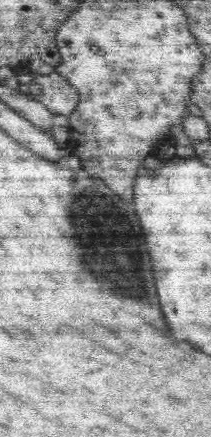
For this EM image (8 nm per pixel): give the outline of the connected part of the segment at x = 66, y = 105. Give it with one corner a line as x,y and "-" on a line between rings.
58,73
36,77
30,96
45,105
54,115
69,115
79,103
79,90

